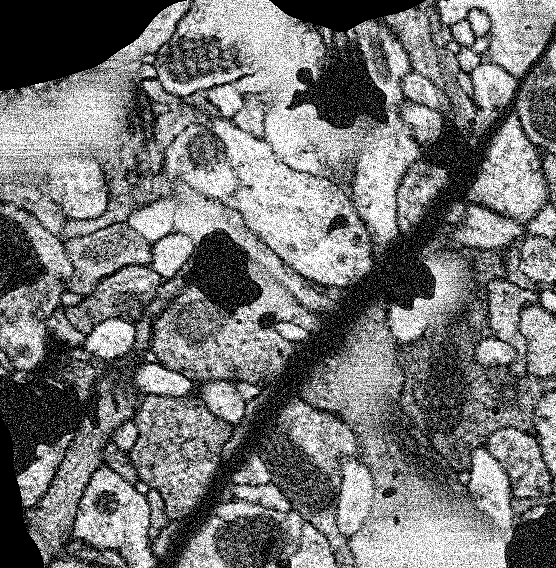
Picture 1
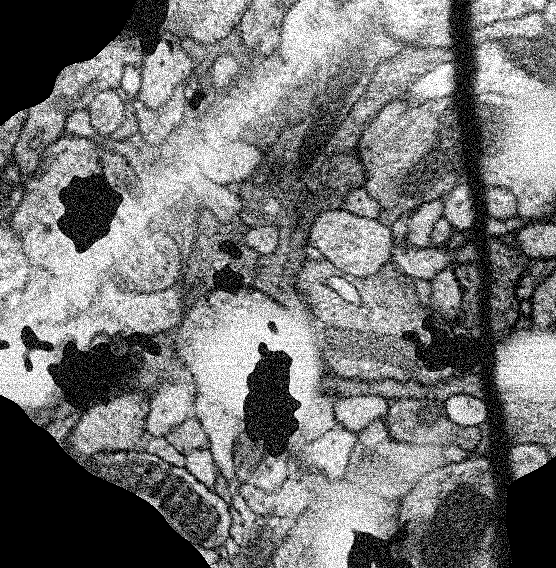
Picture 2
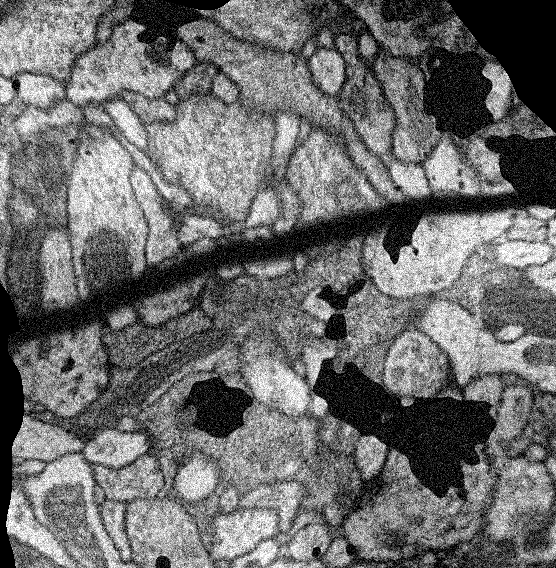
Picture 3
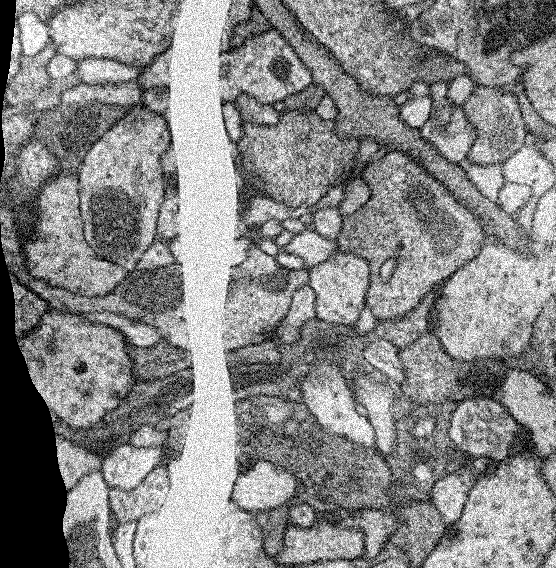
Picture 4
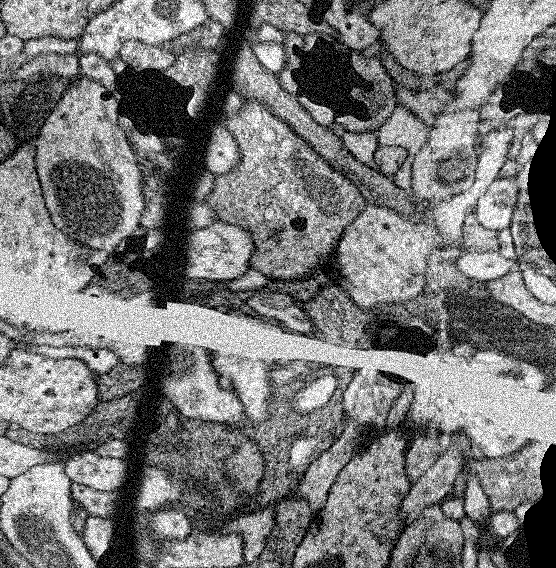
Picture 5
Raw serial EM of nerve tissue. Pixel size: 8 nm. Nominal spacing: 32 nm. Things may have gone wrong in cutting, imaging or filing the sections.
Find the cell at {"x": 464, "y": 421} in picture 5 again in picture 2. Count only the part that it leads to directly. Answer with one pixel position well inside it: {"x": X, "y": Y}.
{"x": 123, "y": 314}

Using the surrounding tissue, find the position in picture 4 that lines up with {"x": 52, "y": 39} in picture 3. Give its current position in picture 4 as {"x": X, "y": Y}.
{"x": 137, "y": 29}

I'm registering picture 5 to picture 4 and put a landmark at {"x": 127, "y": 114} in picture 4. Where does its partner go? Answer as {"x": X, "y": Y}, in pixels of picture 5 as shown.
{"x": 71, "y": 85}

